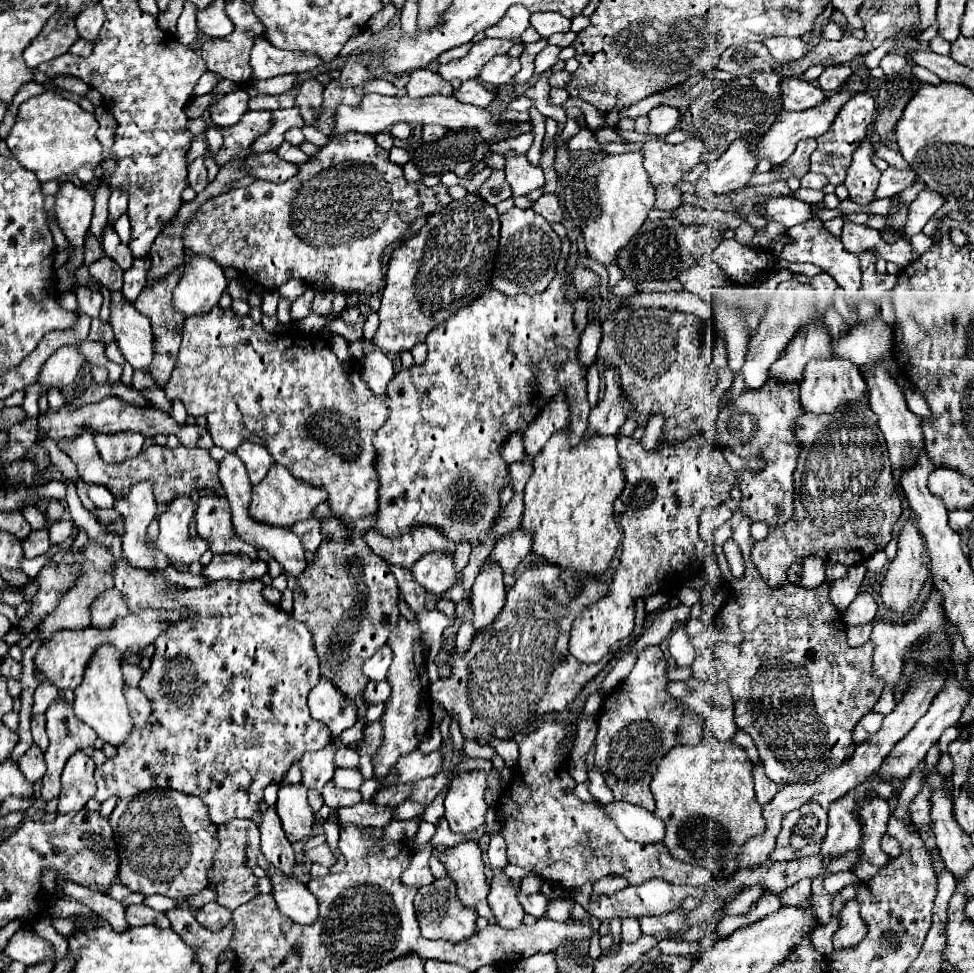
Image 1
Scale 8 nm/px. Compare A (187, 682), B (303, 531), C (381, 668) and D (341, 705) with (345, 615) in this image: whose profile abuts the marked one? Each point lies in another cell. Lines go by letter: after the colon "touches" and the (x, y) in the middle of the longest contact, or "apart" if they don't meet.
A: touches (312, 640)
B: touches (320, 534)
C: touches (368, 658)
D: touches (343, 693)

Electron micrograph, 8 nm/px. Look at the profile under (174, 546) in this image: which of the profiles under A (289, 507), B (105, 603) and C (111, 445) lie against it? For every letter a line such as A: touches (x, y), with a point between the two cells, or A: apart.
A: apart
B: apart
C: apart

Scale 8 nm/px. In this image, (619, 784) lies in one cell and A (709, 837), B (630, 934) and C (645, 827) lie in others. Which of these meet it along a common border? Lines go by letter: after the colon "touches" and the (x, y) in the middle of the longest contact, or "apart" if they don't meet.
A: touches (662, 759)
B: apart
C: touches (635, 805)

